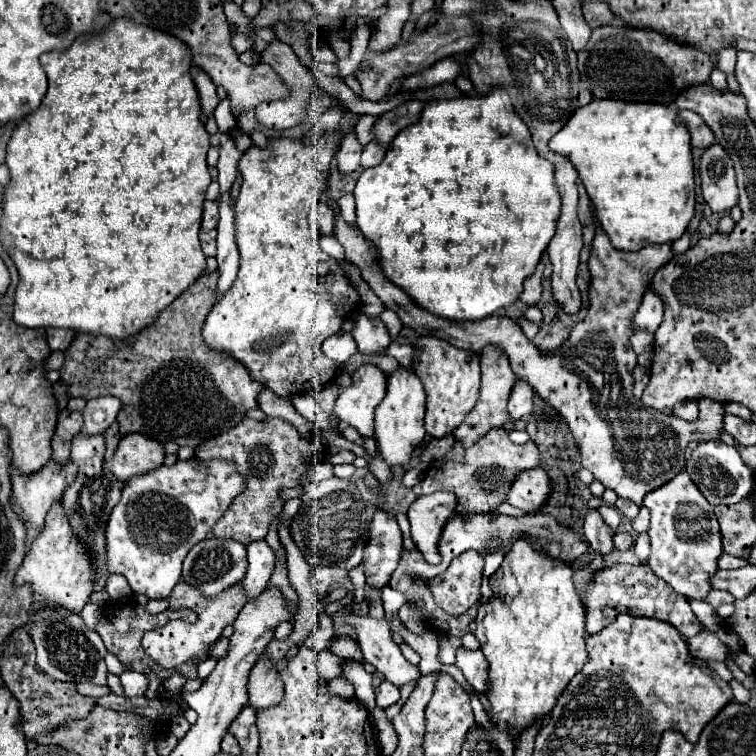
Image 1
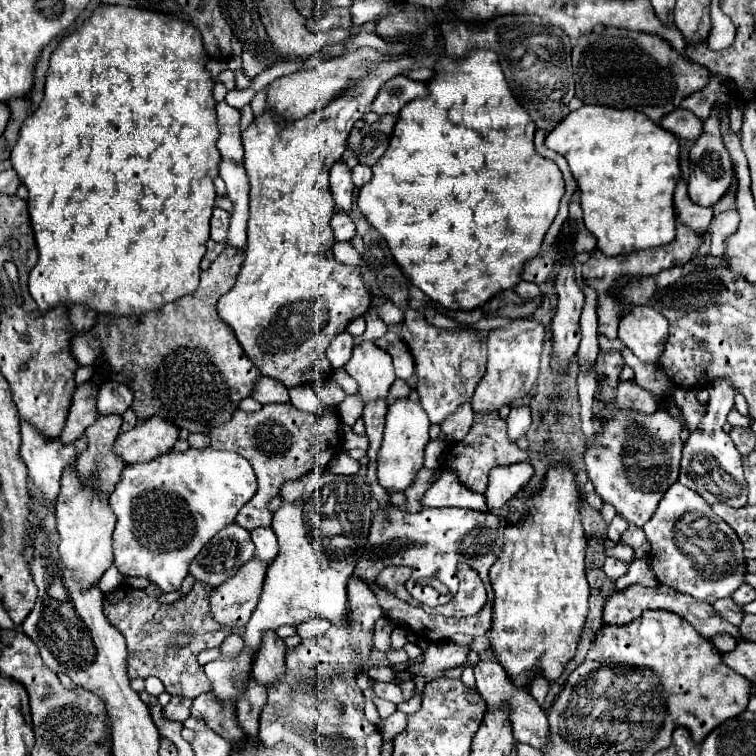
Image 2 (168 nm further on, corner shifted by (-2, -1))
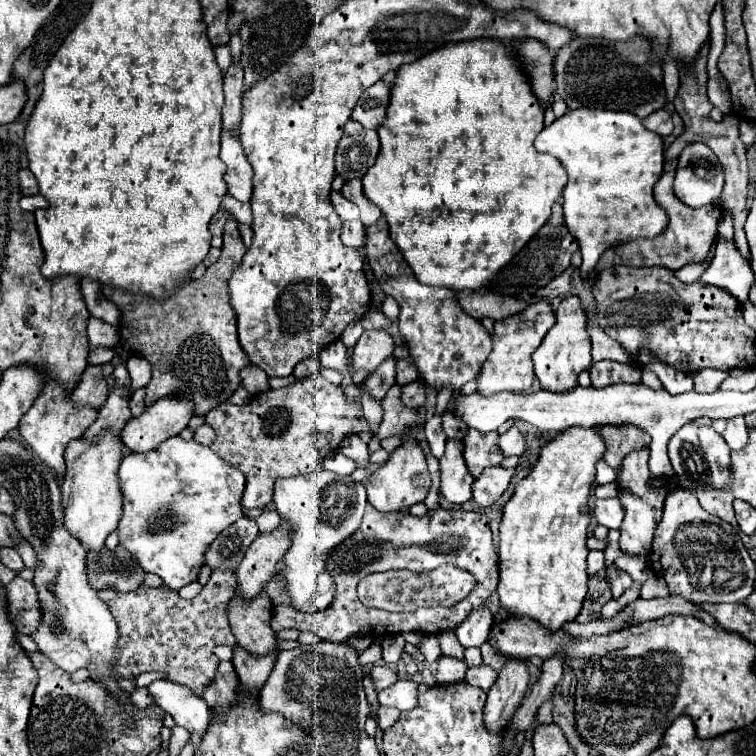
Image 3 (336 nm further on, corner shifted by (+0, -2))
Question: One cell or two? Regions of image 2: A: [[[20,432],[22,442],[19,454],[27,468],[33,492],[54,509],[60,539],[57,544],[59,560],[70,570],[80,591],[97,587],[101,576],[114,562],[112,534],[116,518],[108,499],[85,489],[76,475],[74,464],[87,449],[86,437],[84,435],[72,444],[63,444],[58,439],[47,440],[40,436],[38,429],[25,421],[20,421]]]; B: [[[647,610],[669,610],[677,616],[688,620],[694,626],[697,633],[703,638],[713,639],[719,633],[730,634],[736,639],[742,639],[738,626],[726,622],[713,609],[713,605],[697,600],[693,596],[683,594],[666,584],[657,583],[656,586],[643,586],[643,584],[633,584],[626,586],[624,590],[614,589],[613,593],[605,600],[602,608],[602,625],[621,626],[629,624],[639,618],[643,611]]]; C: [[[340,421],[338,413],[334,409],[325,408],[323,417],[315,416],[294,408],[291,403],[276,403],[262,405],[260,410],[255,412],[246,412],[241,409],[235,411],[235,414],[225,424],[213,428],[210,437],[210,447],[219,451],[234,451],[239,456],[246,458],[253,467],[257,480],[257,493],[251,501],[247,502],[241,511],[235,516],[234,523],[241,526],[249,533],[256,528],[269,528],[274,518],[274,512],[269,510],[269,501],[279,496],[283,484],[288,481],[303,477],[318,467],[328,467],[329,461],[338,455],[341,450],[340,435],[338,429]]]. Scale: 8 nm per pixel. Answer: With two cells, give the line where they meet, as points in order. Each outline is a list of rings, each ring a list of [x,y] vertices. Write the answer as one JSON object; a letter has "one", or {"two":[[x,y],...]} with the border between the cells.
{"A":{"two":[[73,466],[67,467],[62,472],[59,491],[53,505]]},"B":"one","C":"one"}

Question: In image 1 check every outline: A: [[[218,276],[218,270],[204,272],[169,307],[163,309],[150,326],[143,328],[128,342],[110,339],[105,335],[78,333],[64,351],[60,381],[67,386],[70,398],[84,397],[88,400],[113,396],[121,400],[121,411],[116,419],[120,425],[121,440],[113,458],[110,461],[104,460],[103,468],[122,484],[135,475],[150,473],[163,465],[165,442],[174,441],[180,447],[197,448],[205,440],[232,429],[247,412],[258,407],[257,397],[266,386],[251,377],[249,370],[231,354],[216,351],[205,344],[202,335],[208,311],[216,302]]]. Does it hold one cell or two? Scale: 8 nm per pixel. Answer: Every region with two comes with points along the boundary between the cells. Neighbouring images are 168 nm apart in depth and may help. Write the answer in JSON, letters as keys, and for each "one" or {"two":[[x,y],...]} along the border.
{"A":{"two":[[121,437],[136,431],[156,438],[163,444]]}}

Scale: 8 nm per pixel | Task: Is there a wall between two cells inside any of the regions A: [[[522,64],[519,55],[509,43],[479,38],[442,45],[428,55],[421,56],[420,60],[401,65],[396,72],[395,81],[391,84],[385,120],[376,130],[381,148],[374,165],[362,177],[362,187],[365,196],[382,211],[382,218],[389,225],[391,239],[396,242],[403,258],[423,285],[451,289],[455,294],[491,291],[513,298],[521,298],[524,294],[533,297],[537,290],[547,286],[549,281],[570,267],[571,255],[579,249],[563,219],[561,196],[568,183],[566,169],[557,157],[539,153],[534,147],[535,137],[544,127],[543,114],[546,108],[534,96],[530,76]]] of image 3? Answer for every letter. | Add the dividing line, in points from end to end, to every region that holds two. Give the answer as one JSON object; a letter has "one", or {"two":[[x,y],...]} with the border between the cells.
{"A":{"two":[[560,201],[551,207],[548,218],[532,237],[495,274],[488,283],[487,290]]}}

